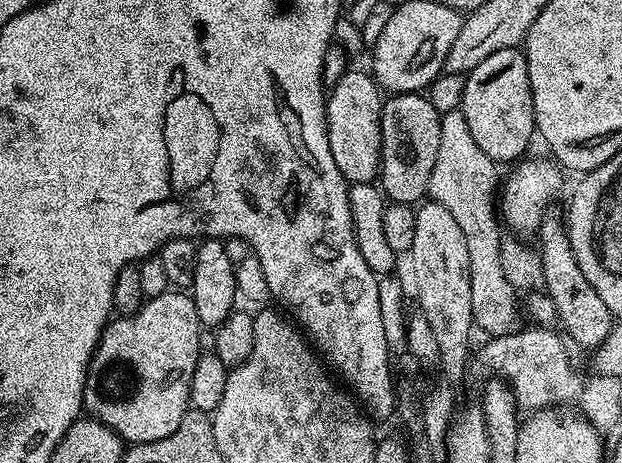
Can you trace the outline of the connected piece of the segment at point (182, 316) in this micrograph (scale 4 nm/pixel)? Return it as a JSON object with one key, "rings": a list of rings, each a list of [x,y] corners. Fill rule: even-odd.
{"rings":[[[168,289],[161,297],[147,299],[139,311],[132,315],[119,315],[112,318],[99,338],[97,349],[87,369],[87,384],[83,394],[86,414],[113,429],[119,438],[128,444],[152,443],[169,437],[181,417],[189,409],[189,381],[193,381],[193,365],[197,365],[201,324],[197,317],[195,301],[183,289]]]}

